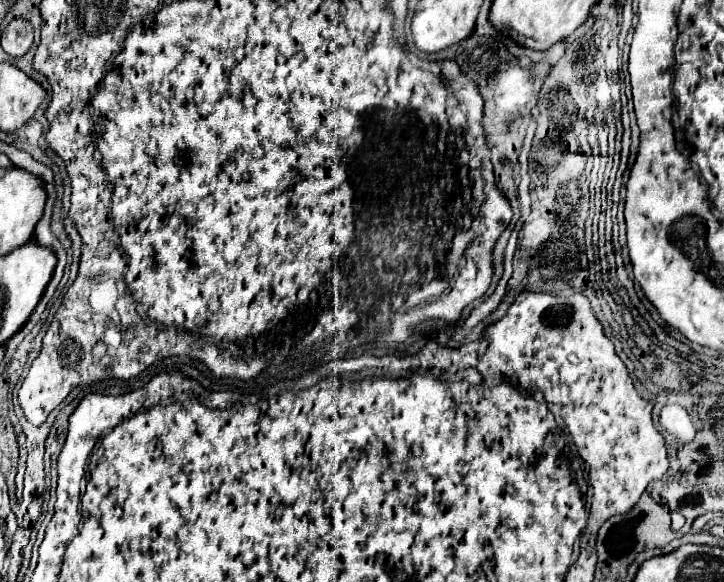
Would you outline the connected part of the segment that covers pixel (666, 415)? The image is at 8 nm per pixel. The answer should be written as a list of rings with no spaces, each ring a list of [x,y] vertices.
[[[666,405],[660,413],[660,425],[668,433],[676,435],[682,443],[690,443],[696,433],[690,415],[680,405]]]

